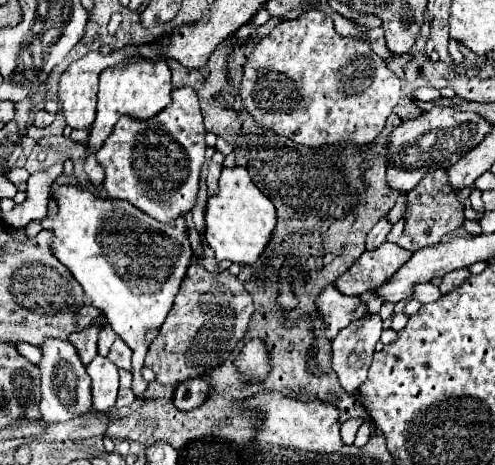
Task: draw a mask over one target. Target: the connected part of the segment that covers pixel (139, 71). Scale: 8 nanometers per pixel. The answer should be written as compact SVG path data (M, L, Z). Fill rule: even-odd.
M136 59L130 63L122 63L116 69L106 69L100 75L100 93L98 93L98 111L96 119L90 127L90 137L88 137L88 149L98 151L98 147L104 145L106 137L112 133L116 121L122 115L128 115L132 119L150 119L158 111L170 105L172 97L172 83L170 83L170 69L166 61L146 61L146 59Z

